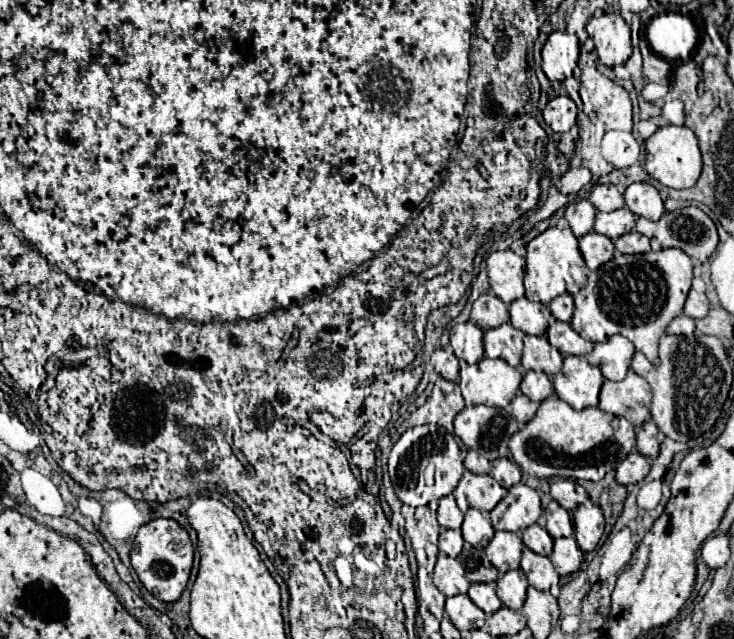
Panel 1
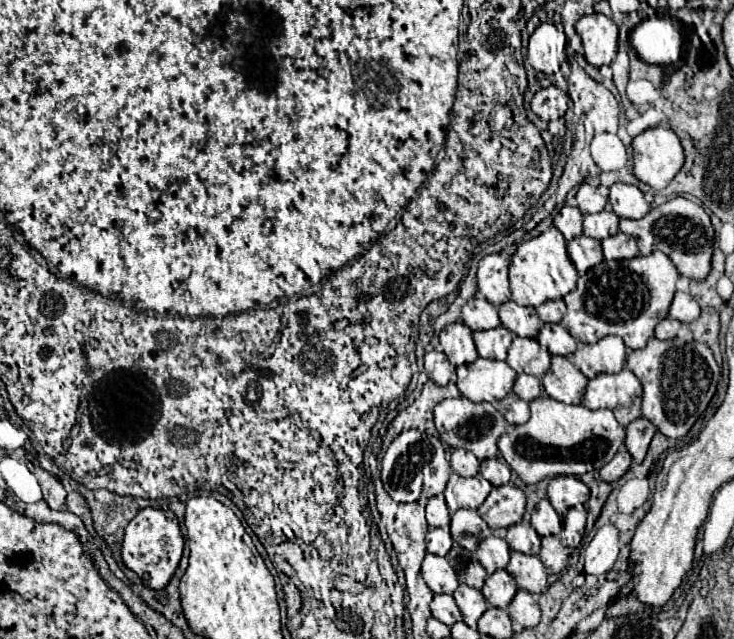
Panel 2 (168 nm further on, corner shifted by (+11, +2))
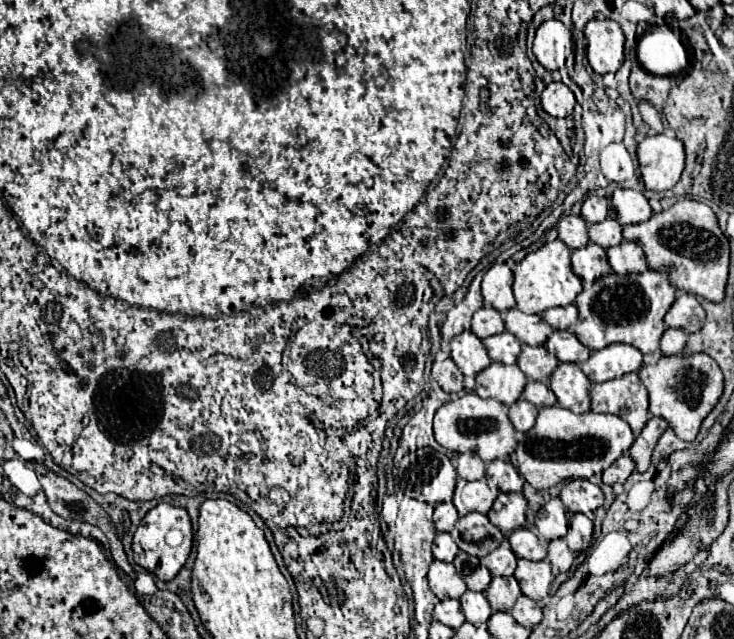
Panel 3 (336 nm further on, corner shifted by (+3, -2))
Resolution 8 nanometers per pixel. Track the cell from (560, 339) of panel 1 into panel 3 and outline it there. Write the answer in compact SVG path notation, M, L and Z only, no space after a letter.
M553 331L549 341L545 343L545 349L553 353L561 363L585 363L591 355L591 351L581 345L581 341L571 331Z

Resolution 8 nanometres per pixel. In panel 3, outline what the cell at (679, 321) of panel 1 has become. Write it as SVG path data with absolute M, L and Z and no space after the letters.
M667 329L661 337L661 355L673 355L673 353L683 353L687 343L687 335L681 329Z

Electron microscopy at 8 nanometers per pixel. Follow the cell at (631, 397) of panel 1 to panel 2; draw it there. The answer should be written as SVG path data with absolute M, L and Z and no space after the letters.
M623 369L613 375L597 375L589 381L583 405L587 409L611 409L617 421L627 427L641 417L641 381Z

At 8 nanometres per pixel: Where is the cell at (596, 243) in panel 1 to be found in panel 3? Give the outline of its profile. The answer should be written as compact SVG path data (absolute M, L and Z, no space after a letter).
M589 243L571 253L571 267L573 273L583 281L583 285L591 285L593 281L597 281L597 277L609 273L607 253L603 247Z

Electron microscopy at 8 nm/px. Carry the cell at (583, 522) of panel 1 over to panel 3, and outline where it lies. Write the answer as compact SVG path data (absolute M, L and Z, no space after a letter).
M575 513L569 523L569 533L565 535L569 549L587 551L593 539L593 521L583 513Z

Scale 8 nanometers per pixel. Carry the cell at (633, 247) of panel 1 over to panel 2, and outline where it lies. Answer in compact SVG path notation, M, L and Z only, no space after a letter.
M617 233L613 237L603 239L603 255L605 259L631 259L639 255L637 241L625 233Z

